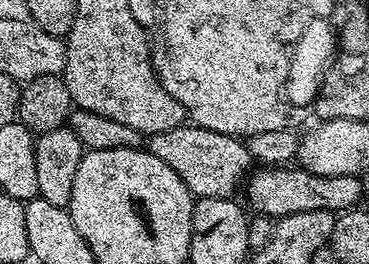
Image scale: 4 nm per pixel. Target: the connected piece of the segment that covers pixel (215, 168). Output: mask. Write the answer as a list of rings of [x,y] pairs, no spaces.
[[[188,122],[179,124],[174,130],[147,137],[146,151],[154,154],[154,158],[162,158],[162,162],[166,162],[166,166],[170,166],[170,170],[174,170],[182,182],[186,182],[196,198],[235,197],[235,192],[239,188],[241,191],[246,173],[254,164],[243,139],[198,128]]]

